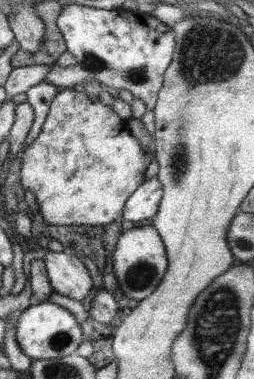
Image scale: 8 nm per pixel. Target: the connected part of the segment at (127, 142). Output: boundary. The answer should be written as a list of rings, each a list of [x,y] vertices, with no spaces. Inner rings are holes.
[[[74,88],[60,91],[54,96],[53,102],[49,107],[47,118],[42,126],[41,132],[36,139],[25,148],[22,158],[22,167],[20,170],[21,185],[25,190],[30,190],[34,193],[39,205],[39,211],[49,224],[52,225],[108,225],[115,219],[123,217],[122,212],[125,207],[125,201],[136,191],[136,188],[145,180],[144,174],[146,167],[152,159],[152,153],[149,149],[144,149],[141,143],[130,133],[127,128],[126,121],[122,121],[121,116],[116,115],[116,112],[111,106],[102,104],[100,101],[91,101],[86,92],[77,92]]]

